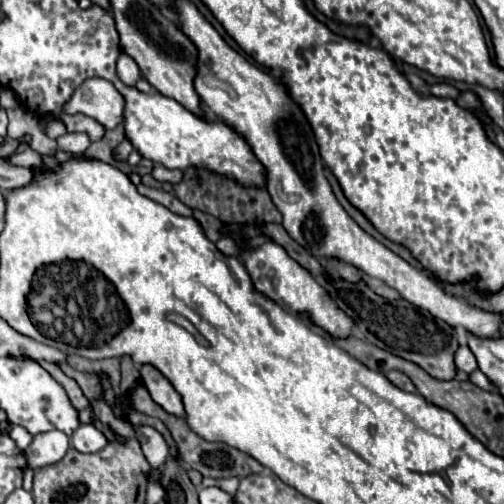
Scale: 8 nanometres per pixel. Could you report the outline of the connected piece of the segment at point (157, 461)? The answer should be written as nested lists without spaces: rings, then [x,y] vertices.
[[[138,427],[136,435],[138,435],[140,443],[142,443],[142,451],[144,451],[152,471],[162,469],[164,461],[168,459],[168,445],[162,439],[162,435],[152,427]]]

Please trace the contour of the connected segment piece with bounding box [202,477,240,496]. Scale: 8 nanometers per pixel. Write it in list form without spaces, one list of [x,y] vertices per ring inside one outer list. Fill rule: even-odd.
[[[237,477],[228,479],[203,478],[202,486],[217,486],[234,496],[238,489],[239,482],[240,480]]]

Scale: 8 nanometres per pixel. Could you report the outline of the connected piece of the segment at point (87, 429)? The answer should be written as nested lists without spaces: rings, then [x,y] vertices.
[[[88,423],[88,425],[80,425],[80,429],[76,429],[76,433],[72,433],[70,443],[80,453],[96,453],[108,441],[106,441],[106,437],[94,425]]]

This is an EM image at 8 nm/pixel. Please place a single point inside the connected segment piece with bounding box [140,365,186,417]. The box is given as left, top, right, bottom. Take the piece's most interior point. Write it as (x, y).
(162, 392)

